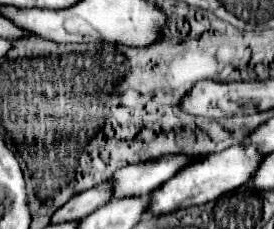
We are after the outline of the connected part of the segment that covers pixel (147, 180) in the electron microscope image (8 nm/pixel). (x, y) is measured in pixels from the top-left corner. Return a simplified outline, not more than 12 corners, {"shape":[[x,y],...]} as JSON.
{"shape":[[163,156],[113,174],[117,194],[151,194],[191,158]]}

